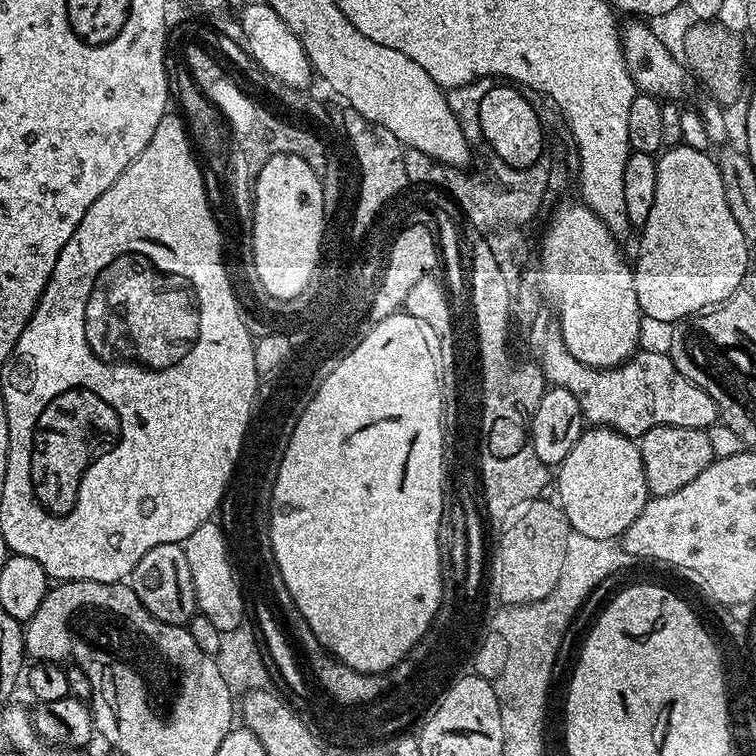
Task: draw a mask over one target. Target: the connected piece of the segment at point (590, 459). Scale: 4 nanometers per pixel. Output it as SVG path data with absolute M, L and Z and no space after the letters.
M585 427L580 433L578 442L570 449L570 454L555 469L554 488L560 495L558 505L570 522L573 533L577 537L585 536L588 542L596 539L613 537L613 533L620 532L634 522L637 513L642 512L642 506L650 499L646 474L642 470L642 454L639 443L631 436L624 436L613 428Z

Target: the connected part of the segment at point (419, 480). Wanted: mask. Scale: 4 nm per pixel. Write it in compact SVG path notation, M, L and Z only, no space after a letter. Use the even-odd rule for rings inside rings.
M403 310L374 325L351 351L351 355L343 358L318 386L290 434L286 454L282 454L272 487L269 536L273 558L292 599L291 607L300 612L325 651L355 671L382 673L395 667L427 635L441 604L443 582L440 577L437 527L443 518L444 394L441 392L441 373L436 371L428 339L419 318L409 316Z

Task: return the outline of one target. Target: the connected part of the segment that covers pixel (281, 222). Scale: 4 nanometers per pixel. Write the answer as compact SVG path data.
M278 153L271 157L256 176L254 191L254 211L252 213L252 240L250 255L262 278L262 286L268 292L276 292L277 298L290 297L292 292L300 292L308 281L308 272L312 272L316 260L316 240L326 230L324 214L324 186L321 177L292 153Z

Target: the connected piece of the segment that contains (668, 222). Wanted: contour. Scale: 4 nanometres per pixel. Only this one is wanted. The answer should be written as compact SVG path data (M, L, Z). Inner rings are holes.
M681 142L665 147L656 160L658 190L654 190L650 218L646 218L639 229L640 245L636 248L632 277L641 313L665 326L716 307L741 291L748 274L750 243L730 214L717 161L708 155L705 150L694 150L689 144Z

